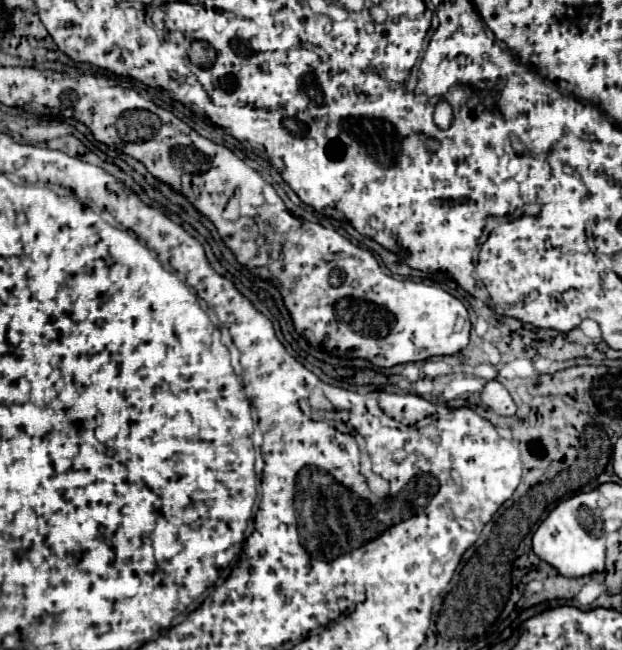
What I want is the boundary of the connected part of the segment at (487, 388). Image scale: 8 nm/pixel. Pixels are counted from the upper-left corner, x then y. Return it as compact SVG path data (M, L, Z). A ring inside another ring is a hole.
M488 381L482 389L482 403L498 415L514 415L516 405L500 381Z

